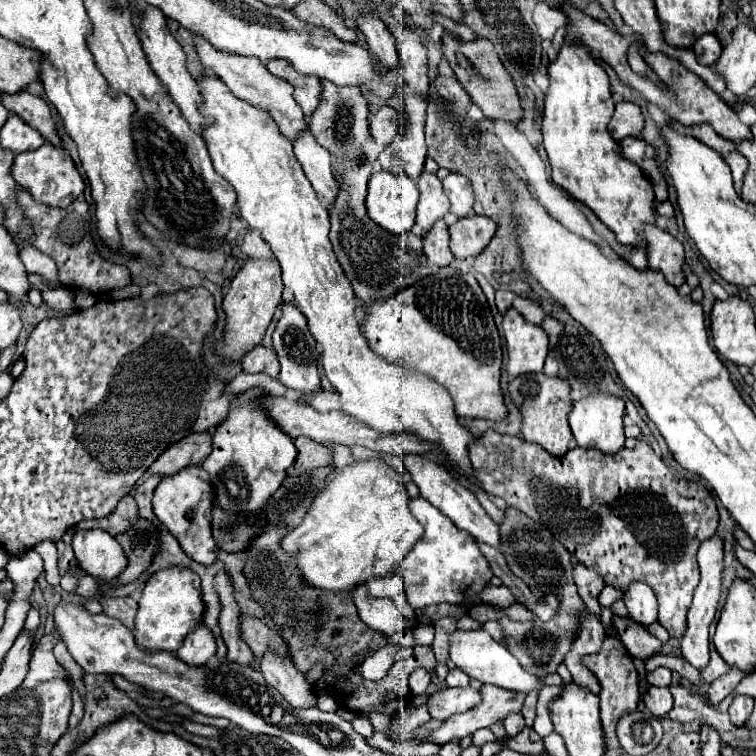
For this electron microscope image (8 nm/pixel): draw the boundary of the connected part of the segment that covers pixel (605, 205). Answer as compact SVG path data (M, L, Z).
M564 44L556 62L548 66L548 94L544 110L544 148L552 166L552 180L570 192L576 200L592 208L592 212L616 234L624 246L646 248L648 238L650 268L662 272L676 288L686 282L684 276L684 246L654 224L654 188L650 180L620 156L620 144L608 134L608 122L614 112L608 76L582 46Z

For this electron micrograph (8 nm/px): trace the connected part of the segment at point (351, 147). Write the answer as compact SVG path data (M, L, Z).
M328 80L322 82L324 92L320 106L310 116L310 130L330 154L332 154L332 170L334 174L342 174L352 168L362 158L362 142L370 138L368 134L368 104L358 86L336 86Z

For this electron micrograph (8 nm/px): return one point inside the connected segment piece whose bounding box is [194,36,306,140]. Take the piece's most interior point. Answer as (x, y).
(247, 78)

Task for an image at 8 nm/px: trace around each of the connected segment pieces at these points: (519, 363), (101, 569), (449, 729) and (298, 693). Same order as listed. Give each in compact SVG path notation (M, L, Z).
M508 308L502 326L508 344L510 378L528 372L540 372L548 354L546 332L540 326L526 322L516 308Z
M104 530L76 532L72 548L80 570L92 576L96 582L110 582L128 566L124 550L116 538Z
M482 684L480 688L482 702L464 712L448 718L442 728L430 734L430 740L438 744L446 744L454 738L464 738L468 734L474 734L478 728L488 728L500 720L504 720L512 712L520 712L524 698L518 692L508 692L504 688L494 688L494 684Z
M266 650L260 658L260 672L268 680L268 684L272 684L294 708L316 706L316 696L312 694L310 684L292 660Z

